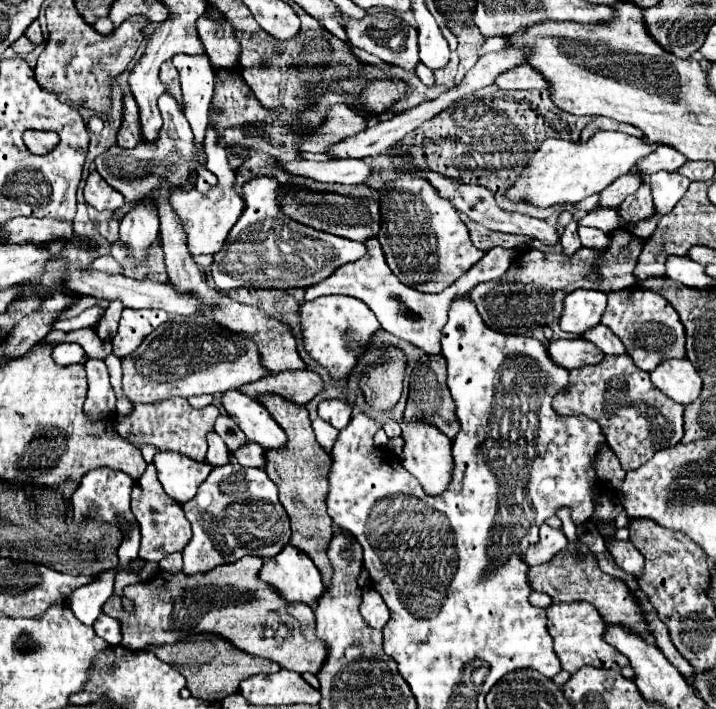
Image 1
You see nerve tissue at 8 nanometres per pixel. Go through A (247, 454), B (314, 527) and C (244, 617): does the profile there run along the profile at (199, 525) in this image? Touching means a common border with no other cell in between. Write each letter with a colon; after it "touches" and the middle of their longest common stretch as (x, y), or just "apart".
A: touches (247, 466)
B: touches (280, 503)
C: touches (222, 564)

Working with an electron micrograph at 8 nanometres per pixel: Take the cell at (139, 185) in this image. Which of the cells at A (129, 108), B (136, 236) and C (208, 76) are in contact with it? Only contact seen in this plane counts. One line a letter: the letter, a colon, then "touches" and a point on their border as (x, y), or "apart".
A: touches (127, 148)
B: touches (142, 197)
C: touches (190, 128)

